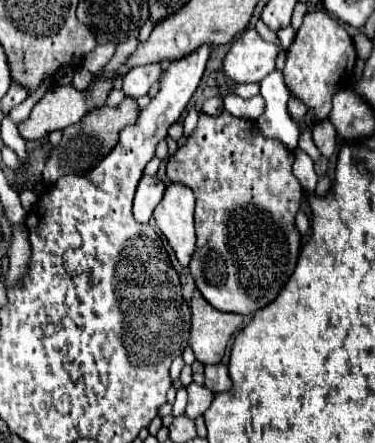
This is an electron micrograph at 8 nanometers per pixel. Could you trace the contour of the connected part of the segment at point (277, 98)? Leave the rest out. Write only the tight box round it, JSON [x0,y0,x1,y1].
[256,70,300,150]

